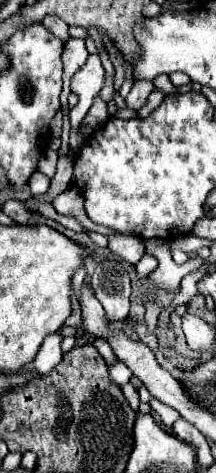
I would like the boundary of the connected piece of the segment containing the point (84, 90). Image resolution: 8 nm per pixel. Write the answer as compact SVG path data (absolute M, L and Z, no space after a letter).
M91 55L87 59L87 63L71 79L71 91L79 97L77 107L73 107L69 113L71 127L77 129L81 125L85 113L89 111L93 99L99 95L103 85L105 85L105 69L103 69L99 57Z

